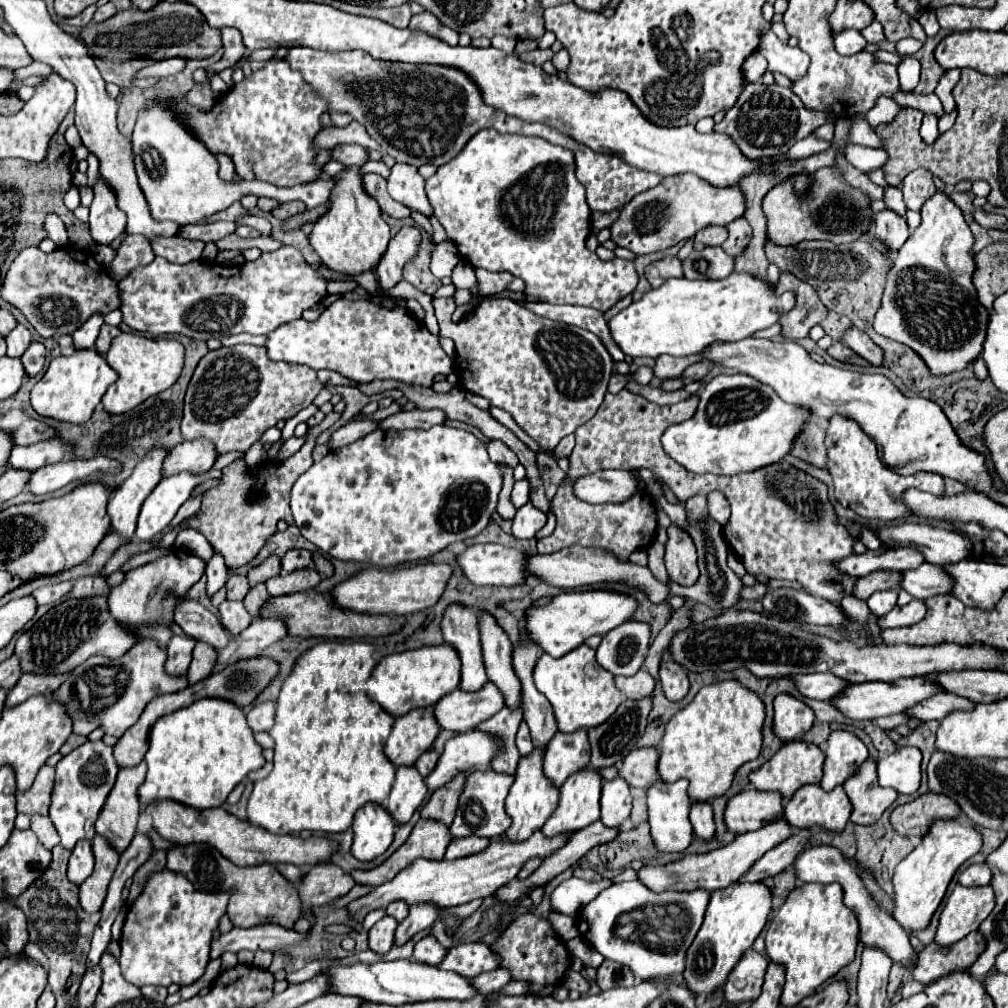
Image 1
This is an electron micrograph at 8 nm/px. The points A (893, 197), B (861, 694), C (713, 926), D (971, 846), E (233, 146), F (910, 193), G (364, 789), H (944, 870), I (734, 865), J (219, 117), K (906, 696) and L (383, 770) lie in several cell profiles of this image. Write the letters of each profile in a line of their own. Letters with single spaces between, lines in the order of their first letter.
A
B K
C
D H
E J
F
G L
I

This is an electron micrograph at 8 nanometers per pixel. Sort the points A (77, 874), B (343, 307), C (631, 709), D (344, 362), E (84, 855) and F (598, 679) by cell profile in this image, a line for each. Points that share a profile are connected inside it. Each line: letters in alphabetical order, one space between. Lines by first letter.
A E
B D
C
F

